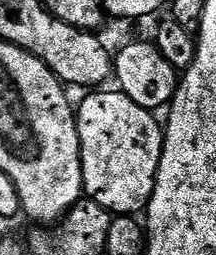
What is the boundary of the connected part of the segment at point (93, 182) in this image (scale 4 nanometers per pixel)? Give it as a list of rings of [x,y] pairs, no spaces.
[[[91,91],[77,105],[83,192],[112,215],[139,215],[151,202],[163,154],[163,131],[154,112],[137,107],[124,93]]]

